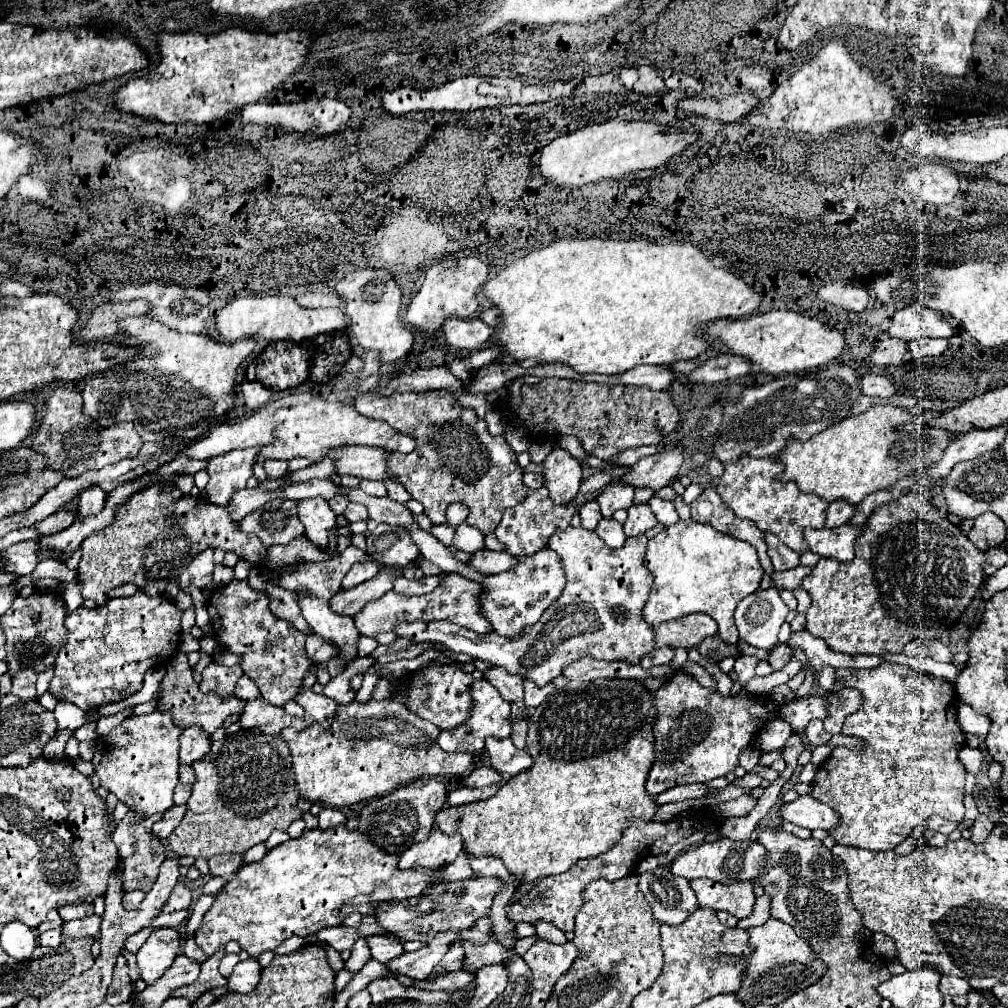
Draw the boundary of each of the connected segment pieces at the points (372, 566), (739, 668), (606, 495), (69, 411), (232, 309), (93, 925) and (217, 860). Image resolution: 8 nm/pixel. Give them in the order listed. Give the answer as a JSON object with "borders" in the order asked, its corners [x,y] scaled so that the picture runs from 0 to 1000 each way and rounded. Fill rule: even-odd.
{"borders":[[[[360,557],[360,559],[352,559],[348,563],[348,566],[340,572],[340,582],[350,582],[350,580],[358,580],[362,576],[366,576],[368,572],[372,572],[372,568],[376,566],[378,559],[374,557]]],[[[733,650],[731,658],[729,658],[729,666],[731,666],[731,672],[733,672],[733,678],[739,680],[743,674],[749,672],[749,662],[751,662],[753,654],[751,652],[745,652],[745,650]]],[[[610,481],[610,485],[600,485],[592,497],[596,501],[596,511],[604,515],[608,507],[624,505],[628,501],[628,485],[622,485],[620,481]]],[[[59,384],[47,394],[45,402],[47,410],[33,430],[31,443],[35,447],[43,447],[49,453],[49,465],[64,467],[66,473],[78,473],[84,467],[118,459],[124,453],[136,453],[140,447],[142,438],[130,420],[118,420],[106,426],[98,424],[82,410],[82,394],[78,388]]],[[[241,295],[241,297],[231,297],[225,301],[221,307],[215,309],[213,313],[215,318],[215,328],[221,338],[233,340],[237,336],[245,334],[257,334],[265,338],[301,338],[307,334],[342,326],[344,324],[344,314],[338,307],[305,307],[295,303],[291,295]]],[[[88,908],[88,910],[82,910],[82,912],[76,912],[76,914],[68,914],[64,916],[61,922],[66,930],[92,930],[96,924],[98,924],[98,918],[100,918],[100,910],[98,908]]],[[[233,846],[213,848],[213,850],[207,852],[207,858],[209,858],[209,868],[213,868],[213,870],[227,870],[239,858],[239,848],[233,848]]]]}

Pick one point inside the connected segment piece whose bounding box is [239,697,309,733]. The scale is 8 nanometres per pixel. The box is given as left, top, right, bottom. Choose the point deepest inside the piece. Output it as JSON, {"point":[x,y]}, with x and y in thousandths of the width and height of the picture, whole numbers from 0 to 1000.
{"point":[257,708]}

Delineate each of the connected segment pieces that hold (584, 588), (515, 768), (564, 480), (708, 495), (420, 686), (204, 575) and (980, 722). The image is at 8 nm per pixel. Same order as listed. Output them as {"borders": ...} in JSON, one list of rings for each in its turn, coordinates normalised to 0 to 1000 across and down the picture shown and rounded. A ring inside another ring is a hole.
{"borders":[[[[578,523],[553,525],[545,533],[543,543],[549,545],[559,559],[561,584],[515,636],[503,636],[493,628],[475,630],[447,616],[394,618],[390,628],[396,634],[406,634],[410,638],[439,638],[451,648],[463,648],[471,654],[499,662],[509,670],[529,674],[535,682],[549,676],[563,660],[580,650],[634,660],[634,656],[648,646],[648,622],[636,608],[648,580],[646,566],[638,561],[642,537],[640,531],[632,531],[624,533],[616,545],[606,545],[590,527]]],[[[483,731],[481,743],[485,747],[487,761],[499,769],[509,771],[509,769],[513,769],[529,759],[529,751],[523,747],[523,743],[513,743],[509,739],[507,731],[503,731],[503,733]]],[[[549,445],[541,459],[541,483],[547,489],[547,495],[551,499],[566,499],[570,491],[574,489],[574,483],[578,479],[578,463],[576,459],[561,445]],[[549,477],[549,483],[545,483]]],[[[699,483],[699,487],[686,499],[686,515],[691,519],[703,519],[705,523],[709,523],[711,527],[715,527],[719,531],[725,531],[729,535],[735,535],[735,537],[749,541],[749,545],[753,549],[753,557],[759,563],[759,570],[755,574],[755,584],[765,582],[765,574],[763,574],[765,557],[761,553],[759,529],[753,527],[747,517],[729,513],[721,505],[721,501],[717,501],[709,483]]],[[[426,654],[404,674],[406,676],[402,676],[402,680],[406,682],[406,688],[400,693],[400,699],[404,699],[408,707],[414,707],[418,713],[428,715],[436,723],[453,723],[465,713],[469,701],[467,691],[469,670],[457,666],[453,658],[438,658],[434,654]]],[[[203,545],[182,566],[182,570],[178,574],[180,584],[182,586],[188,586],[191,582],[199,584],[199,582],[207,580],[211,576],[211,563],[213,563],[213,559],[211,559],[211,545]]],[[[955,697],[951,699],[949,715],[951,715],[951,719],[957,727],[967,727],[967,729],[973,729],[973,731],[977,731],[981,721],[983,721],[983,713],[979,709],[967,707],[961,699],[955,699]]]]}

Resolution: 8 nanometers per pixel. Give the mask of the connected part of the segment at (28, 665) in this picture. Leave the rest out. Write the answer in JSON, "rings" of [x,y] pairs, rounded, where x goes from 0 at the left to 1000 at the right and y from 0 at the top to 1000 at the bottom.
{"rings":[[[35,584],[29,592],[17,592],[13,600],[3,608],[1,622],[5,626],[7,638],[7,662],[9,670],[15,670],[19,664],[33,664],[37,670],[47,662],[55,660],[55,652],[59,644],[66,638],[66,624],[63,620],[66,612],[66,602],[59,586],[43,588]]]}

